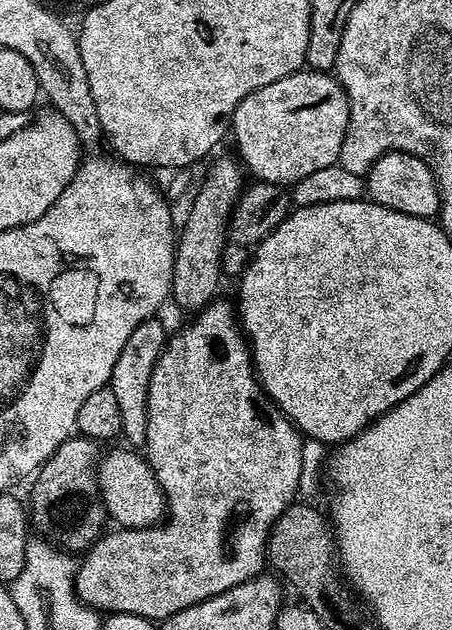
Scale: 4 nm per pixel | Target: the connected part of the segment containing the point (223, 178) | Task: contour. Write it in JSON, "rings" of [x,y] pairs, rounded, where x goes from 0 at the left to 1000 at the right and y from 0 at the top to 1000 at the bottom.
{"rings":[[[518,249],[485,251],[467,263],[458,284],[438,290],[423,321],[423,335],[414,340],[414,354],[403,354],[392,371],[378,473],[405,492],[438,495],[451,492],[465,479],[478,478],[485,460],[485,441],[496,440],[489,425],[489,400],[507,383],[507,354],[511,332],[542,300],[540,271]]]}

